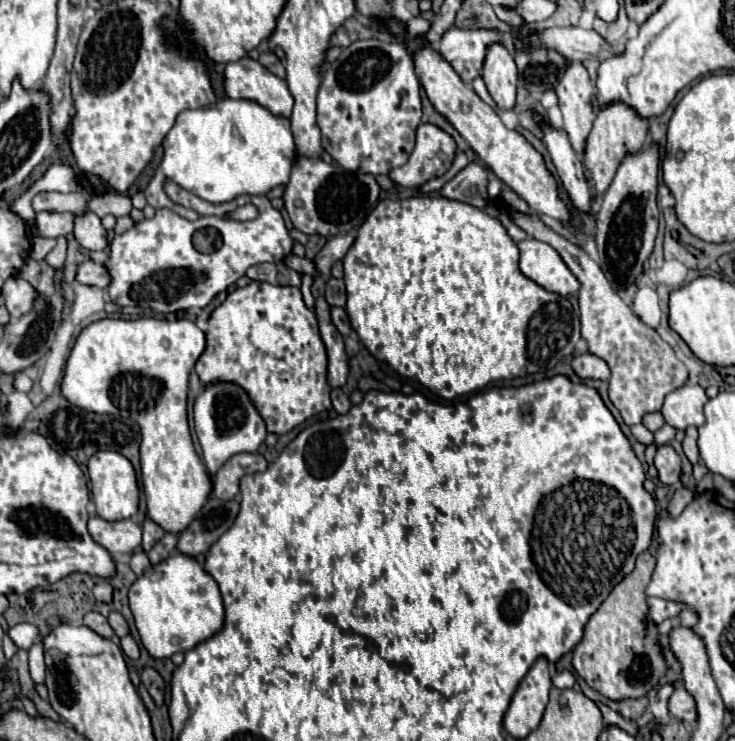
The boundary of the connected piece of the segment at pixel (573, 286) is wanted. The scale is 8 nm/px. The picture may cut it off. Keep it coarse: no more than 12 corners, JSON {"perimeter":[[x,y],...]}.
{"perimeter":[[519,241],[521,273],[563,297],[579,281],[549,243]]}

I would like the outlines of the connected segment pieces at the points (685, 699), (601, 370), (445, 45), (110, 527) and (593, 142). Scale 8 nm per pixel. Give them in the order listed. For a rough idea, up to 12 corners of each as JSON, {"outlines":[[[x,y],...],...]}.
{"outlines":[[[679,685],[669,713],[685,723],[697,719],[693,697]],[[595,355],[573,357],[579,379],[609,379],[609,367]],[[497,29],[443,33],[439,53],[461,81],[481,75],[487,45],[505,43]],[[93,517],[89,533],[111,555],[133,553],[141,527]],[[623,103],[597,113],[583,153],[601,201],[627,153],[645,147],[647,119]]]}

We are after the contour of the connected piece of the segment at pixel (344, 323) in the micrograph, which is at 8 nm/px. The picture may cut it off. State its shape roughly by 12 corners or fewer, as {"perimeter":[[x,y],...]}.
{"perimeter":[[331,307],[331,323],[341,335],[351,333],[343,307]]}

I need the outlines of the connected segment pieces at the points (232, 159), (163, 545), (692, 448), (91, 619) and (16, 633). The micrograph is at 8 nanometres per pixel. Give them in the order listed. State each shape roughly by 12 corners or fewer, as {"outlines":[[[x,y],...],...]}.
{"outlines":[[[247,99],[179,113],[149,181],[219,205],[287,183],[289,119]],[[165,533],[147,553],[151,563],[167,559],[175,551],[177,535]],[[689,427],[683,439],[683,451],[695,465],[699,461],[697,427]],[[89,611],[83,623],[101,637],[111,637],[113,629],[107,619]],[[29,623],[9,629],[17,647],[29,649],[37,637],[37,627]]]}

